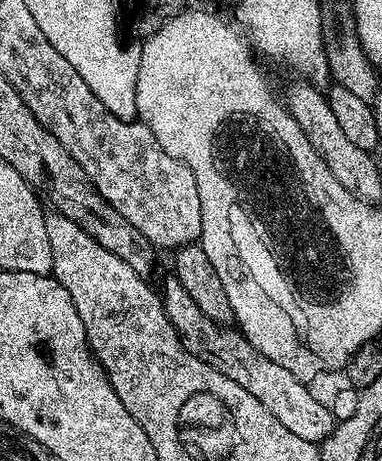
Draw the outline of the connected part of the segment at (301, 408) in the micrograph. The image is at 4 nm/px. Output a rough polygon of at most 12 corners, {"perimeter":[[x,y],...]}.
{"perimeter":[[175,275],[164,310],[192,353],[317,443],[332,410],[239,331],[206,319]]}

